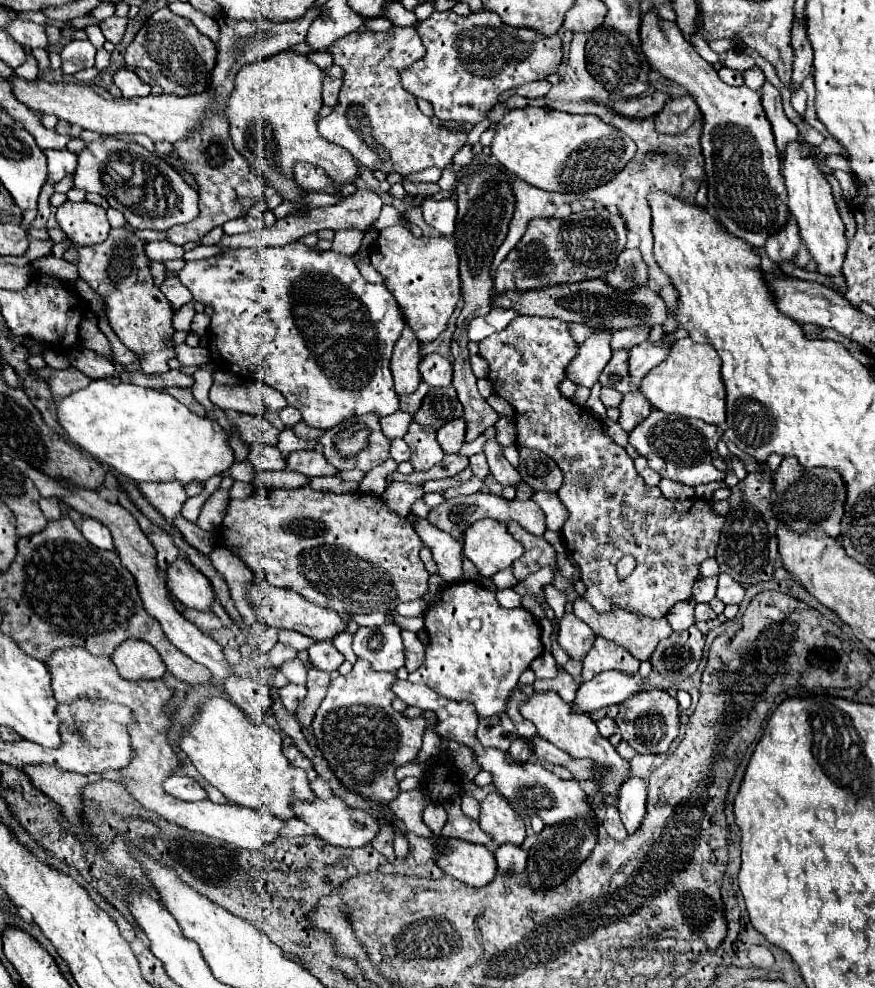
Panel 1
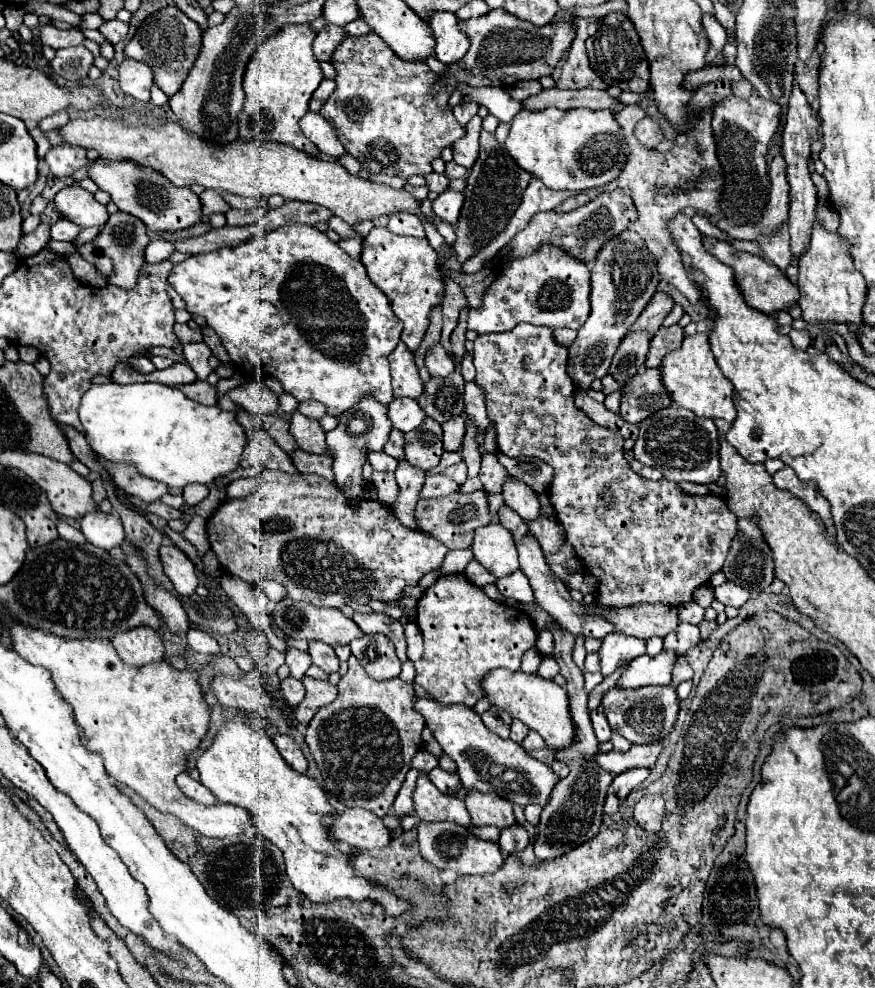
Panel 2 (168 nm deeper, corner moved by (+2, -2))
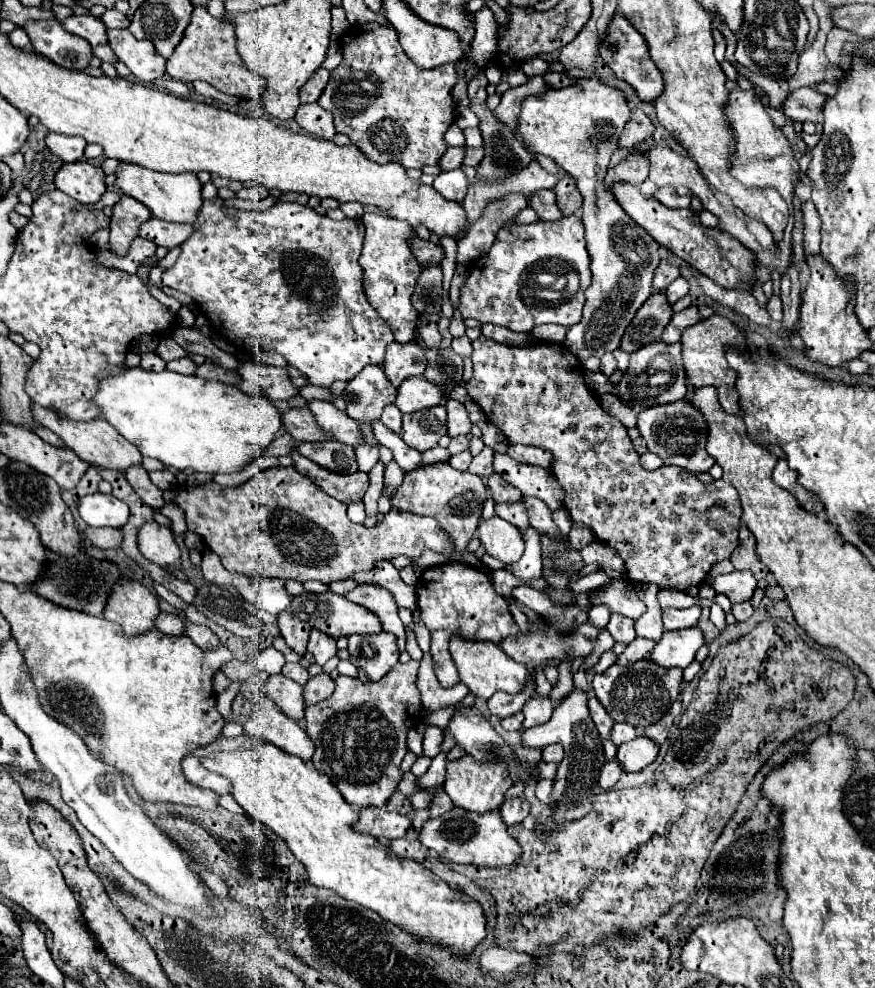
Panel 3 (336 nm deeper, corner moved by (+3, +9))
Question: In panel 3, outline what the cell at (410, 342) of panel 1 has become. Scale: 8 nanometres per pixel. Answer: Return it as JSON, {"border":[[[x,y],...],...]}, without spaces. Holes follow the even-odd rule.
{"border":[[[411,341],[411,343],[389,343],[383,371],[387,379],[393,383],[393,387],[399,387],[403,379],[411,375],[423,375],[425,373],[425,353],[423,349]]]}

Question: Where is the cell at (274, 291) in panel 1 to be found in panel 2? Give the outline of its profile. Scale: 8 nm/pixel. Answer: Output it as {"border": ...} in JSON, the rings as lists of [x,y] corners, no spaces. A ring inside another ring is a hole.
{"border":[[[286,224],[280,226],[272,232],[264,232],[260,236],[250,238],[250,242],[244,242],[240,246],[234,248],[220,248],[214,252],[206,252],[206,254],[196,254],[196,256],[188,256],[184,262],[176,264],[168,276],[168,282],[172,284],[172,288],[186,300],[186,306],[192,314],[198,314],[206,320],[206,324],[210,328],[214,328],[214,332],[218,334],[222,346],[226,348],[226,352],[230,354],[230,359],[237,367],[245,367],[246,373],[259,376],[265,374],[264,368],[270,370],[270,374],[274,378],[278,378],[284,386],[284,390],[288,394],[292,394],[296,400],[304,402],[308,398],[324,402],[328,406],[328,414],[330,416],[340,416],[342,412],[350,410],[356,400],[360,400],[360,396],[364,394],[372,394],[376,396],[376,400],[380,400],[382,404],[390,404],[392,402],[392,386],[390,386],[390,368],[388,368],[388,354],[396,348],[396,344],[400,342],[400,324],[398,320],[392,316],[390,308],[388,308],[388,298],[368,280],[366,272],[364,272],[364,264],[360,262],[360,258],[350,258],[336,242],[332,242],[324,232],[316,230],[314,226],[308,224]]]}

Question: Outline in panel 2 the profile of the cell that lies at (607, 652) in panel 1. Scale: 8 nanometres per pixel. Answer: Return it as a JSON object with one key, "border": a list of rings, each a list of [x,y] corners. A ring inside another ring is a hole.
{"border":[[[620,632],[608,634],[602,640],[602,648],[600,648],[600,664],[602,664],[602,674],[608,676],[612,674],[616,668],[628,664],[630,660],[642,656],[646,652],[646,642],[634,636],[626,636]]]}

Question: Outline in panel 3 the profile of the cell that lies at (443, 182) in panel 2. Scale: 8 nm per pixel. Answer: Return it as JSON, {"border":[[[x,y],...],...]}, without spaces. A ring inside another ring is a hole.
{"border":[[[449,147],[445,155],[439,159],[439,169],[441,171],[459,169],[461,163],[463,163],[463,147]]]}

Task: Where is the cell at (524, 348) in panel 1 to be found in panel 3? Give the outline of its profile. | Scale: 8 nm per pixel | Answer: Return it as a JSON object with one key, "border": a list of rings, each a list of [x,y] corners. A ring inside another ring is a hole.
{"border":[[[481,335],[479,339],[473,341],[473,357],[471,359],[473,359],[473,377],[467,383],[467,393],[483,409],[483,413],[489,417],[489,421],[507,437],[509,443],[535,445],[535,447],[543,447],[543,449],[551,451],[551,455],[553,455],[553,473],[555,473],[557,481],[561,483],[561,487],[565,489],[563,505],[565,505],[571,521],[589,527],[599,541],[607,541],[607,545],[617,551],[617,555],[625,561],[625,577],[629,581],[633,581],[633,583],[655,583],[659,589],[669,587],[669,589],[687,591],[689,587],[703,583],[703,579],[707,577],[709,569],[715,563],[719,563],[723,559],[729,559],[729,555],[737,547],[737,531],[739,531],[739,523],[741,523],[741,503],[739,503],[739,495],[737,495],[735,487],[725,483],[725,481],[701,483],[695,475],[691,475],[691,473],[687,473],[685,469],[679,469],[679,467],[665,467],[663,465],[657,471],[645,471],[639,465],[639,455],[635,453],[635,449],[631,445],[631,439],[627,435],[627,427],[601,409],[599,401],[595,399],[595,395],[587,389],[587,385],[583,381],[581,363],[575,361],[575,357],[569,353],[569,349],[565,345],[551,345],[551,343],[543,343],[543,341],[533,341],[529,345],[509,347],[509,345],[497,343],[493,339],[487,339],[485,335]]]}

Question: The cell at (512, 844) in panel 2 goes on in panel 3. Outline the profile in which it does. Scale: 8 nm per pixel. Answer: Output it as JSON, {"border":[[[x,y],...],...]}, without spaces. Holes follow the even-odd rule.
{"border":[[[519,797],[519,799],[507,799],[501,805],[501,819],[511,827],[511,825],[519,825],[525,817],[529,815],[529,803]]]}

